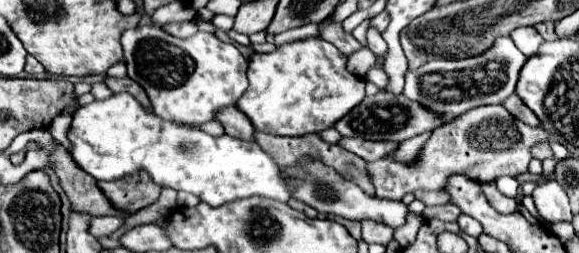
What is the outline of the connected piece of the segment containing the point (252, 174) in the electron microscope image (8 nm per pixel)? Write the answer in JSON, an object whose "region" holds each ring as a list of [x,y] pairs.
{"region":[[[117,93],[105,101],[93,101],[85,107],[79,107],[73,115],[73,123],[69,129],[69,141],[73,143],[73,159],[81,165],[83,171],[93,175],[97,181],[115,181],[125,175],[133,175],[139,171],[147,171],[153,183],[159,187],[169,187],[175,191],[187,191],[201,201],[219,207],[227,201],[235,201],[249,195],[265,195],[271,199],[288,202],[291,199],[291,187],[287,177],[281,173],[281,167],[253,141],[243,141],[231,135],[213,137],[199,127],[189,127],[179,121],[167,121],[153,113],[153,109],[145,109],[133,95]]]}

